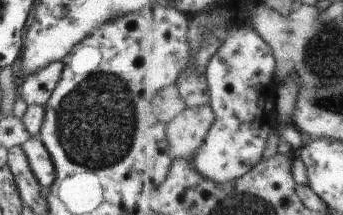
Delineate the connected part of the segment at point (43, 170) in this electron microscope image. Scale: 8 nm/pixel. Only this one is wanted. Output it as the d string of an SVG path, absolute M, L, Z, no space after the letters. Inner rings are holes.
M32 136L21 146L27 157L31 171L37 178L39 185L50 187L55 181L55 168L45 145L37 136Z

